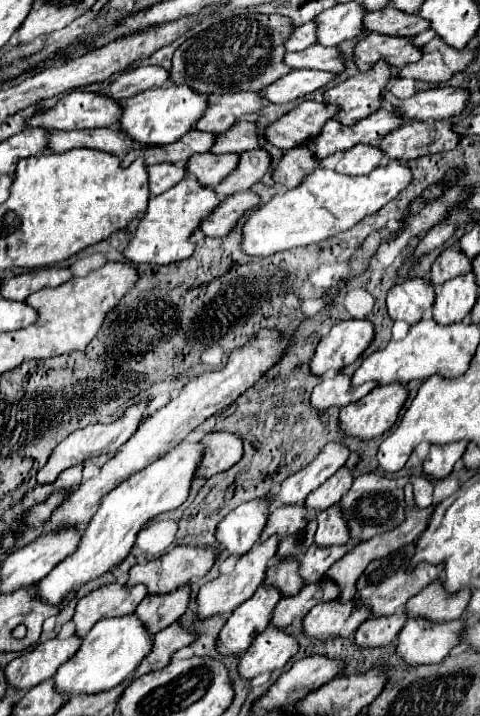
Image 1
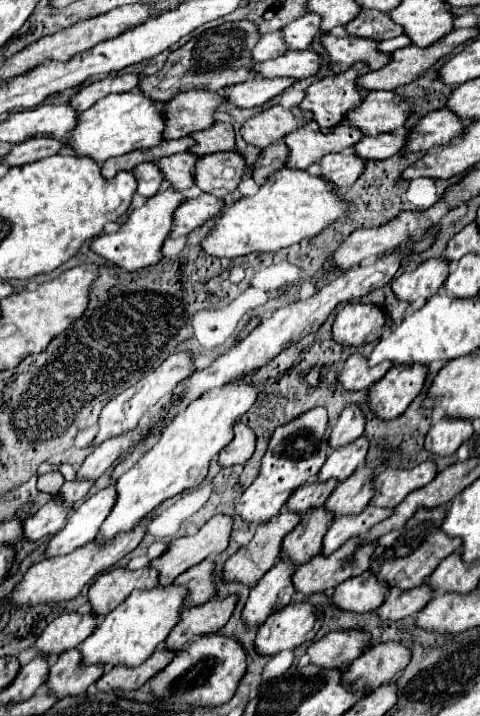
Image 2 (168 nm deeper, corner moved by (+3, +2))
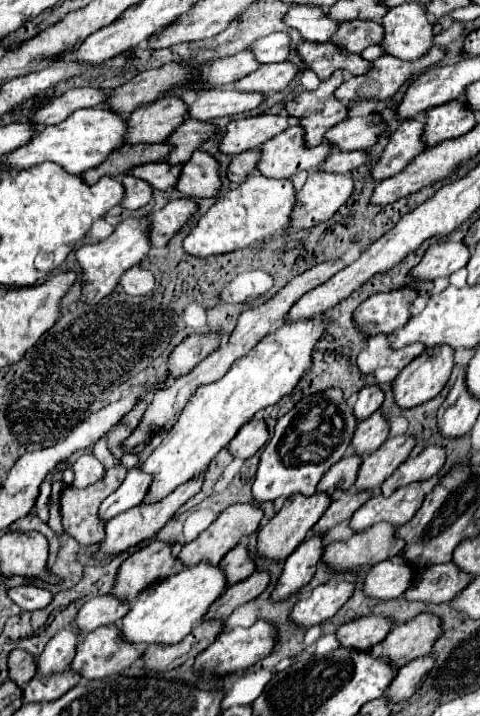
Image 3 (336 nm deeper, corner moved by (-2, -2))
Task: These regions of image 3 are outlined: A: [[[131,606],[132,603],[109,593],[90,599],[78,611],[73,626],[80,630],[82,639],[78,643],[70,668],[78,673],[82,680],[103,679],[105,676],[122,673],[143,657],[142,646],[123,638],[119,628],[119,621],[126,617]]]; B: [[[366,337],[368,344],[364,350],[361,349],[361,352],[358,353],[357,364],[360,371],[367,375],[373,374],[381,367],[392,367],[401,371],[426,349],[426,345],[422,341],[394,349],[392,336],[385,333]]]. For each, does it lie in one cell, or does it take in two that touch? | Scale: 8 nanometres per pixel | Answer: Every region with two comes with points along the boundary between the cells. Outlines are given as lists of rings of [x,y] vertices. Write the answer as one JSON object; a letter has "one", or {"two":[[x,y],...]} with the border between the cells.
{"A":{"two":[[118,623],[113,622],[102,625],[82,636]]},"B":"one"}

